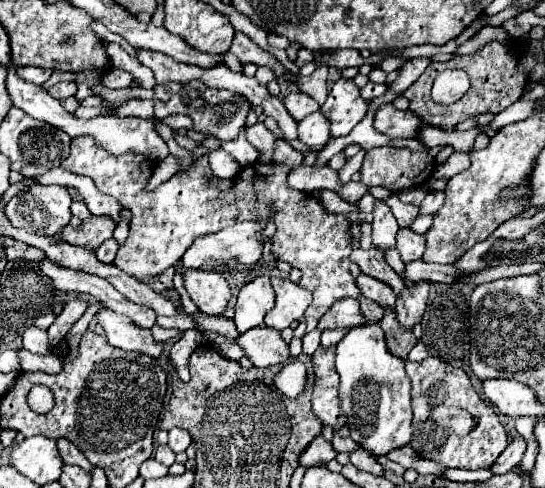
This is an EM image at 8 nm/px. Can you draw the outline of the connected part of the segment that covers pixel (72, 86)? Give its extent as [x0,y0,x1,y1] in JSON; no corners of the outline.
[48,82,76,100]

